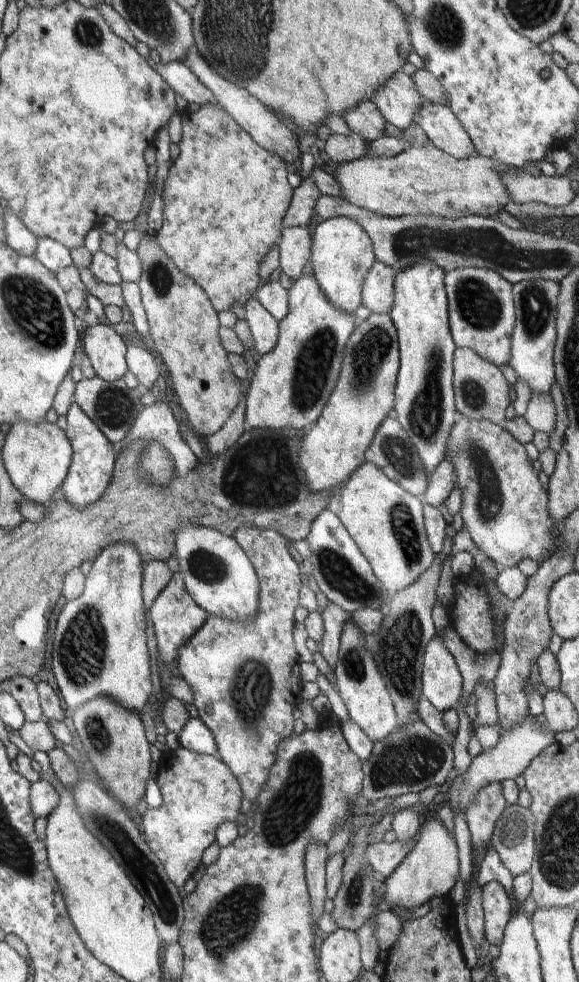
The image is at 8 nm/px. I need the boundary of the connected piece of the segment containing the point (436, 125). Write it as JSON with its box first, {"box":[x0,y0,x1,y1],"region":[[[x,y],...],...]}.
{"box":[414,101,477,158],"region":[[[425,101],[414,122],[422,128],[433,147],[450,156],[469,158],[477,155],[470,136],[458,124],[448,107]]]}

